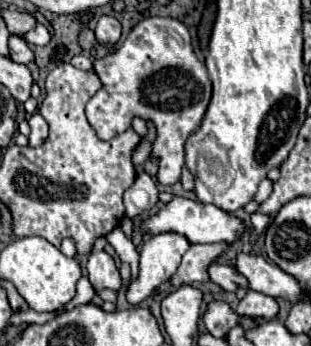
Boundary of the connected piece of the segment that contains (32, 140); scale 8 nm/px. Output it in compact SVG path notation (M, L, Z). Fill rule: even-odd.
M35 112L31 118L29 118L29 126L31 126L31 134L29 134L29 146L39 146L45 138L47 138L47 122L45 118Z

